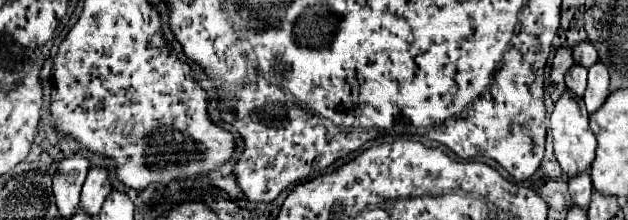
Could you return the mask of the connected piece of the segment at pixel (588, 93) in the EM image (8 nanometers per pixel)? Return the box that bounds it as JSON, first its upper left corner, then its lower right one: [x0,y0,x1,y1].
[583,62,609,114]

